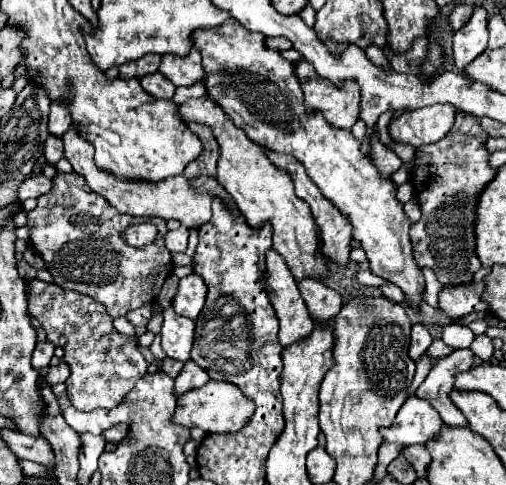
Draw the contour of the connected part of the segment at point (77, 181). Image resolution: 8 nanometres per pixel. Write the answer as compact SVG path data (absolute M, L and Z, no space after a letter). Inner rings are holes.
M57 171L55 179L53 179L53 189L49 193L45 193L45 197L37 199L37 207L33 211L27 211L27 227L31 231L29 241L31 241L33 249L43 257L45 267L51 273L53 281L63 289L77 291L81 295L89 295L95 301L103 303L113 319L127 315L133 309L139 309L147 301L157 299L159 291L171 271L169 269L171 255L169 255L169 249L165 249L165 233L169 231L167 223L161 221L161 217L133 217L127 213L117 213L117 209L113 209L111 203L107 203L97 193L93 193L89 189L89 185L85 185L85 179L77 173ZM143 221L155 223L159 229L159 237L151 245L145 245L145 247L127 245L121 239L123 227L127 227L131 223L143 223Z

